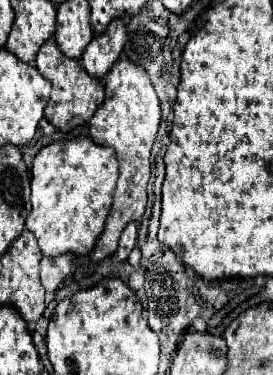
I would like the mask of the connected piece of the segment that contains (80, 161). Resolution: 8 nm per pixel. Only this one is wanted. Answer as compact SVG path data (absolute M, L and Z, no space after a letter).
M72 138L64 142L54 142L44 146L32 166L32 210L26 218L26 228L36 236L38 246L44 256L56 258L60 254L88 256L96 246L98 236L104 230L106 216L112 206L112 194L118 180L118 162L114 162L114 152L106 146L98 146L88 138Z

